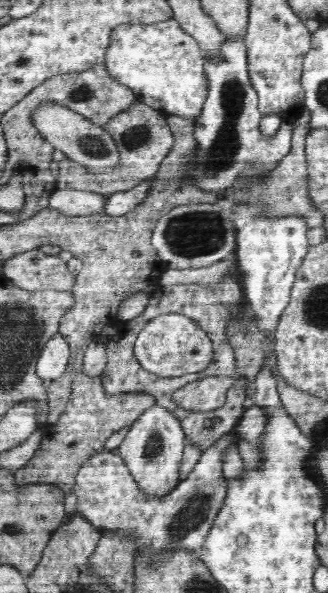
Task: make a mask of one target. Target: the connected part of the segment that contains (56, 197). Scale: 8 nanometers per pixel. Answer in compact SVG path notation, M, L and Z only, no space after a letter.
M58 189L49 198L49 207L57 209L65 216L87 216L105 214L107 198L91 192Z

